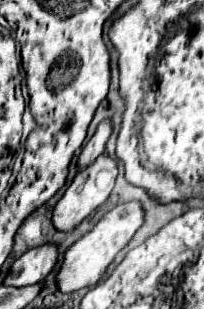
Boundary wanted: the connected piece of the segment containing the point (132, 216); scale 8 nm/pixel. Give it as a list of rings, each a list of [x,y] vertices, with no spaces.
[[[138,201],[122,203],[122,205],[116,205],[112,211],[108,211],[94,225],[92,231],[88,231],[84,237],[80,237],[76,243],[72,243],[66,249],[60,271],[56,273],[58,289],[62,293],[74,293],[74,291],[84,289],[84,287],[94,287],[100,281],[100,277],[104,275],[104,271],[108,269],[108,265],[114,261],[118,251],[122,247],[126,247],[126,243],[134,237],[134,233],[142,225],[142,221],[144,221],[144,211],[142,211]]]

